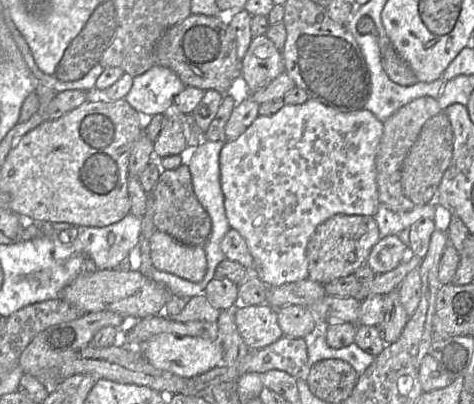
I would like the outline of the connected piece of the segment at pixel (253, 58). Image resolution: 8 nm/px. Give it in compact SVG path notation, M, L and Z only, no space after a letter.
M265 35L252 38L242 58L241 76L250 91L255 91L285 71L282 51Z

